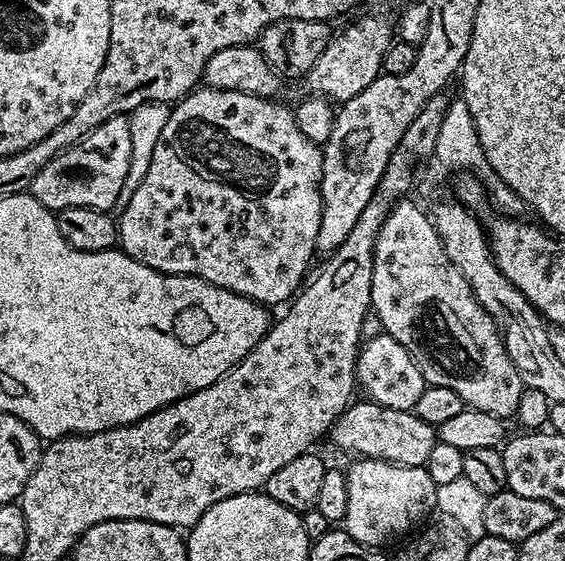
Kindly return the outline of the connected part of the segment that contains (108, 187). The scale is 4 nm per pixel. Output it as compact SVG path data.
M128 115L116 116L99 126L79 144L45 164L35 176L31 194L50 212L56 214L71 206L109 210L117 204L131 170L131 126Z

